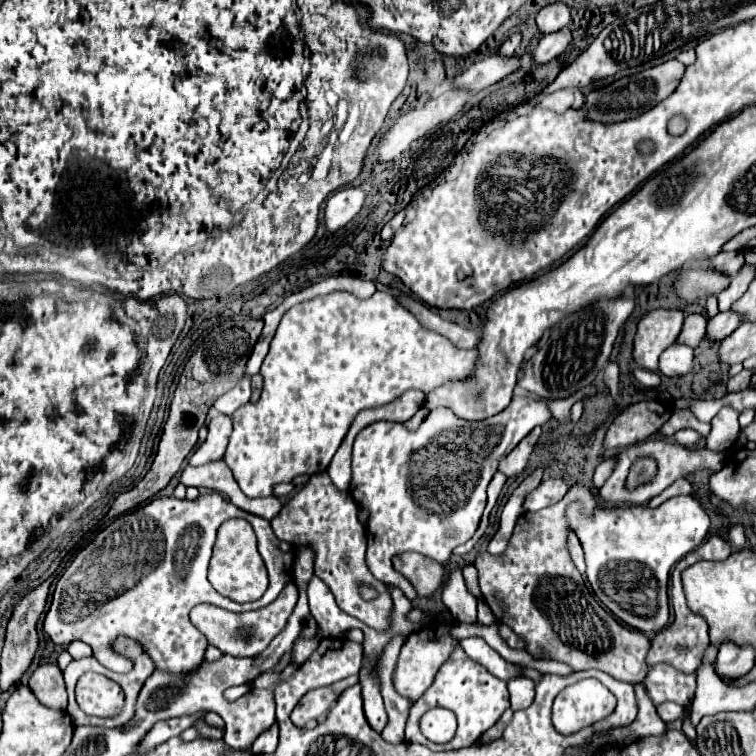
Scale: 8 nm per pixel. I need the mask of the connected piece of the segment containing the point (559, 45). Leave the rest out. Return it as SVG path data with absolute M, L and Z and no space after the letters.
M557 31L553 35L541 35L541 39L539 39L539 43L533 51L533 61L537 65L549 63L549 61L557 59L567 49L569 43L571 43L571 33L569 31Z

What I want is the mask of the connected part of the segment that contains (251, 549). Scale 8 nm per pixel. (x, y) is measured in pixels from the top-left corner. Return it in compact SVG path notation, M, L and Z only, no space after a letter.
M229 519L217 531L217 541L213 547L213 557L209 563L209 581L225 597L247 603L259 599L267 589L265 563L257 551L257 539L253 527L245 519Z

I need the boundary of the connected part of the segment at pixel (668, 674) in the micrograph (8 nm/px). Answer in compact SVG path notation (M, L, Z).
M657 663L649 669L643 685L653 705L661 705L665 701L673 701L681 705L685 711L691 709L691 701L695 697L695 673L683 673L667 663Z

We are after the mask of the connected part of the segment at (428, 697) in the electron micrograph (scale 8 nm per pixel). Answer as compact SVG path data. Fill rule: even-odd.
M457 645L455 651L451 653L451 657L441 665L441 671L435 675L433 685L413 703L411 711L409 711L409 719L407 719L407 727L405 727L405 741L411 743L421 743L425 747L429 747L431 751L449 751L449 749L461 749L471 745L473 741L477 741L489 727L493 727L497 723L497 719L503 715L503 711L509 707L509 691L507 691L507 683L497 679L495 675L491 675L483 665L479 665L477 661L469 659L465 655L465 651ZM433 707L445 707L451 709L457 715L457 733L455 737L445 743L445 745L435 745L431 743L427 737L423 737L421 729L419 729L419 721L421 717L433 709Z

